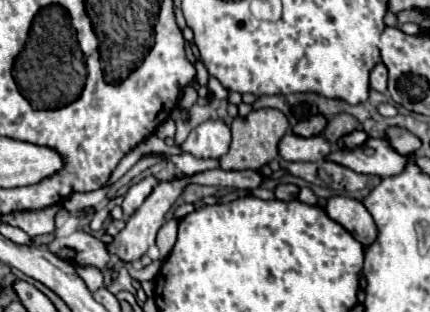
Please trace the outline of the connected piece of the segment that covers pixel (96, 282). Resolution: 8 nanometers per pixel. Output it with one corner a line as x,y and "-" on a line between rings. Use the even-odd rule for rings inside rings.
75,266
75,270
92,293
103,286
103,270
97,266

